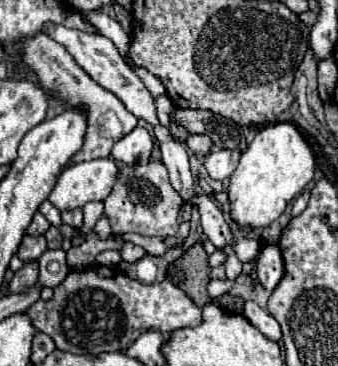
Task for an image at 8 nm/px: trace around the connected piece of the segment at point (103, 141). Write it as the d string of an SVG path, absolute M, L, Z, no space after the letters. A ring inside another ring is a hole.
M40 34L34 38L22 40L22 50L24 50L24 62L32 66L36 72L42 88L48 92L48 96L58 98L64 102L66 110L76 110L80 108L86 116L86 134L84 134L84 144L82 148L70 158L70 164L82 162L82 160L92 160L92 158L108 158L112 146L132 132L136 128L138 118L124 108L124 104L108 90L104 90L100 84L96 84L78 64L76 60L48 34ZM104 114L104 116L102 116Z

